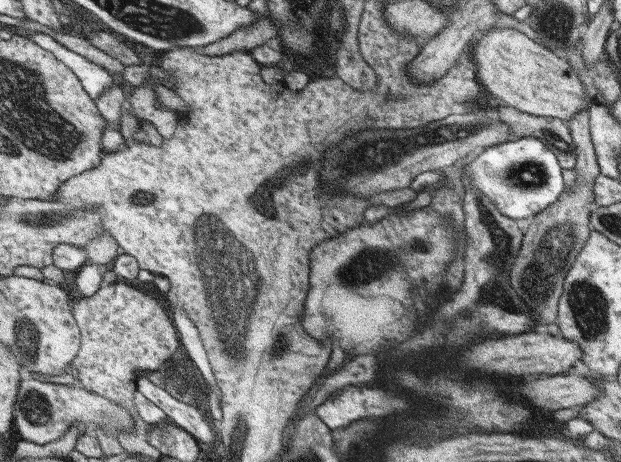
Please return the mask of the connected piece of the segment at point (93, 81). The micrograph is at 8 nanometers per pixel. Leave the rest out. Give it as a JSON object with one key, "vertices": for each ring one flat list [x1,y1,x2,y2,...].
{"vertices":[[28,32,28,38,34,41,40,47,54,53,55,57,60,61,63,61,82,81,84,89,96,99,100,97,104,91,109,87,118,85,114,77,100,65,92,63,92,61,82,57,79,53,72,51,68,47,64,47,61,43,58,43,54,37,46,35,40,32]]}

